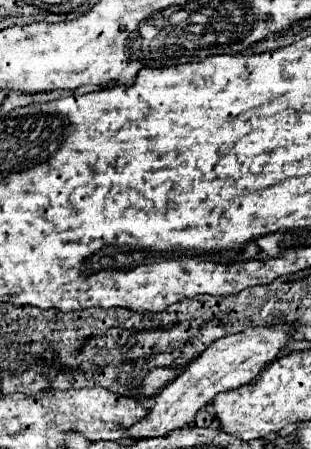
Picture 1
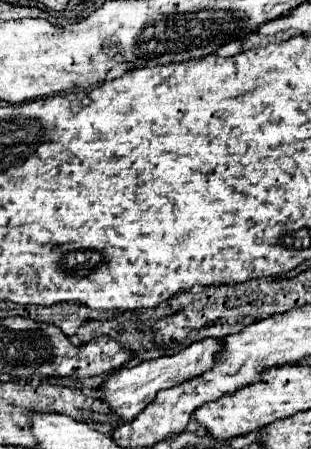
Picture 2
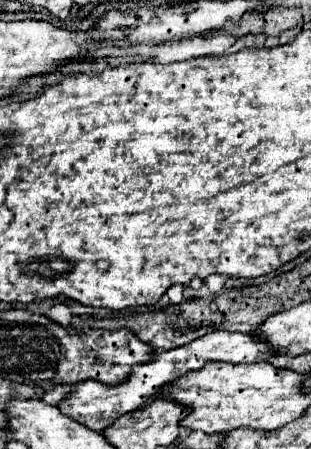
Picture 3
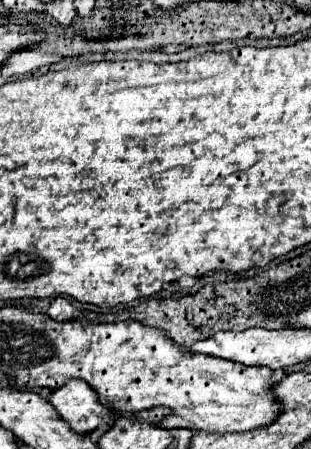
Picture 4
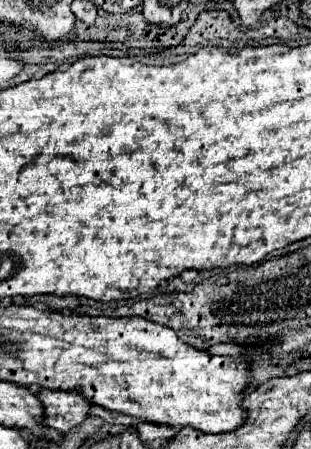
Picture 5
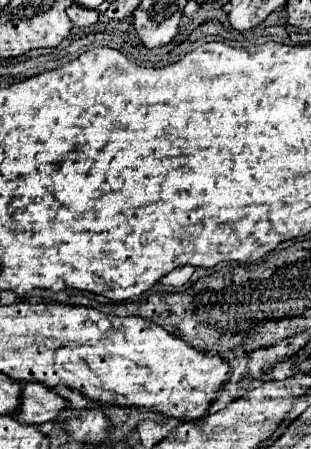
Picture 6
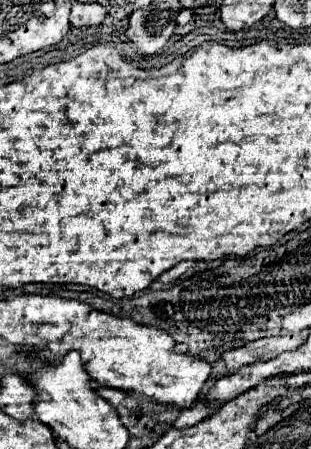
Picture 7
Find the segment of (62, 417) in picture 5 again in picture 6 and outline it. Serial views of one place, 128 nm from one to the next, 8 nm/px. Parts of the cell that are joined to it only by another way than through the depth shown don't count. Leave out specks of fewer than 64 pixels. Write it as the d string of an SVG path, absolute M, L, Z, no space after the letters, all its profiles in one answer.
M30 382L22 386L22 404L14 418L20 424L38 426L44 422L54 422L64 408L68 408L68 400L64 400L44 384Z

